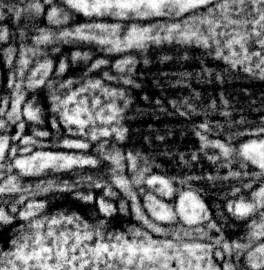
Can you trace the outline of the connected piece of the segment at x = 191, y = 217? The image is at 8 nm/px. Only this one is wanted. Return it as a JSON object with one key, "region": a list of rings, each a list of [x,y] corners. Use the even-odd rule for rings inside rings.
{"region":[[[192,190],[178,192],[174,206],[176,206],[176,214],[184,226],[200,226],[200,224],[206,224],[212,220],[212,210],[198,192],[192,192]]]}

